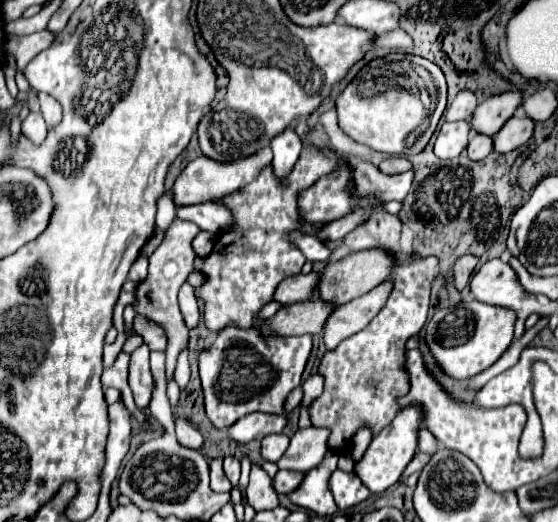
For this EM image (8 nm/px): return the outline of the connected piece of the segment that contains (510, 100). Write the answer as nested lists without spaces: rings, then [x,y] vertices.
[[[508,90],[500,96],[486,98],[476,106],[472,128],[482,134],[494,136],[506,124],[506,120],[510,120],[514,112],[522,106],[522,100],[524,96],[520,90]]]

